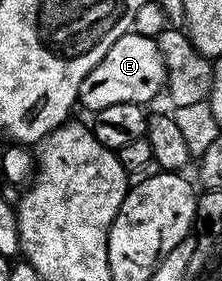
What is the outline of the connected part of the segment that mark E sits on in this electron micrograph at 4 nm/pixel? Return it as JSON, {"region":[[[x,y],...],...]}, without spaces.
{"region":[[[133,31],[122,35],[122,39],[118,39],[118,43],[110,47],[110,51],[106,51],[102,63],[98,63],[98,67],[94,67],[94,71],[90,71],[86,79],[82,79],[78,101],[81,106],[84,104],[89,111],[102,107],[114,107],[114,103],[134,103],[147,106],[148,101],[154,100],[159,93],[161,96],[167,76],[168,72],[156,46],[155,36],[147,37],[144,33]]]}

